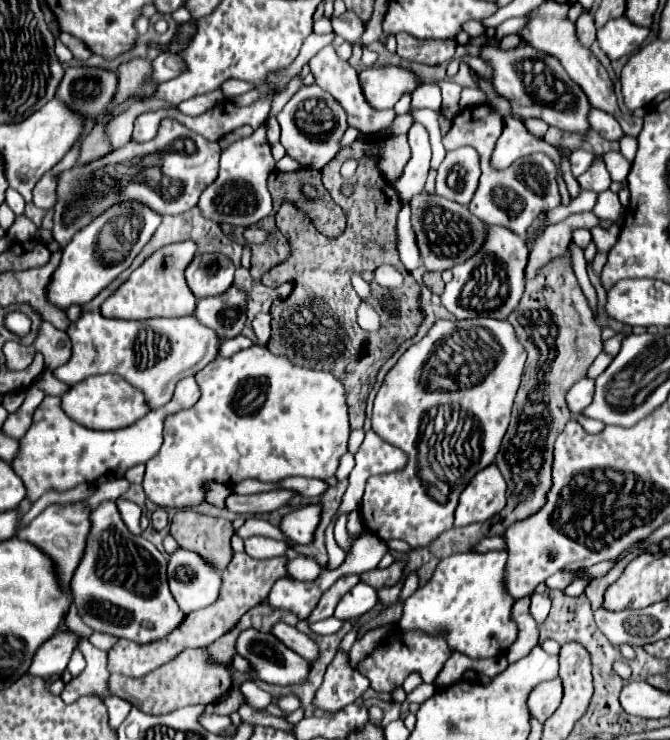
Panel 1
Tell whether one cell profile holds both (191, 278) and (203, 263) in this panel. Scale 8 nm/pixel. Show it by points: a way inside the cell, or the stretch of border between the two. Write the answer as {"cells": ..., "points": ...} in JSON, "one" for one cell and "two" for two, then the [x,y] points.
{"cells":"one","points":[[190,272]]}

